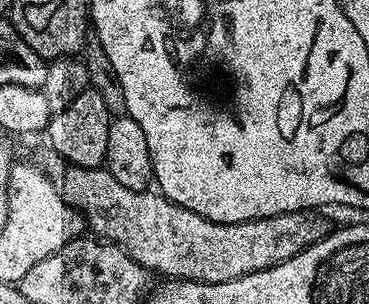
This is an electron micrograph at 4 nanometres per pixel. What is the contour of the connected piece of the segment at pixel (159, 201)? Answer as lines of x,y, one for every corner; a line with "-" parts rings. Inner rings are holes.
49,153
46,156
45,163
43,162
45,174
57,186
65,202
70,203
80,213
86,228
96,238
122,247
146,272
158,271
159,274
165,275
161,277
168,277
170,280
195,279
202,283
222,283
238,279
295,257
305,247
324,239
331,230
331,224
321,216
324,214
308,211
283,213
242,223
216,223
199,217
199,213
191,209
183,209
183,205
171,202
166,195
156,190
127,189
127,185
119,185
119,181
115,181
115,177
111,177
111,173
101,167
74,167
66,163
62,155

